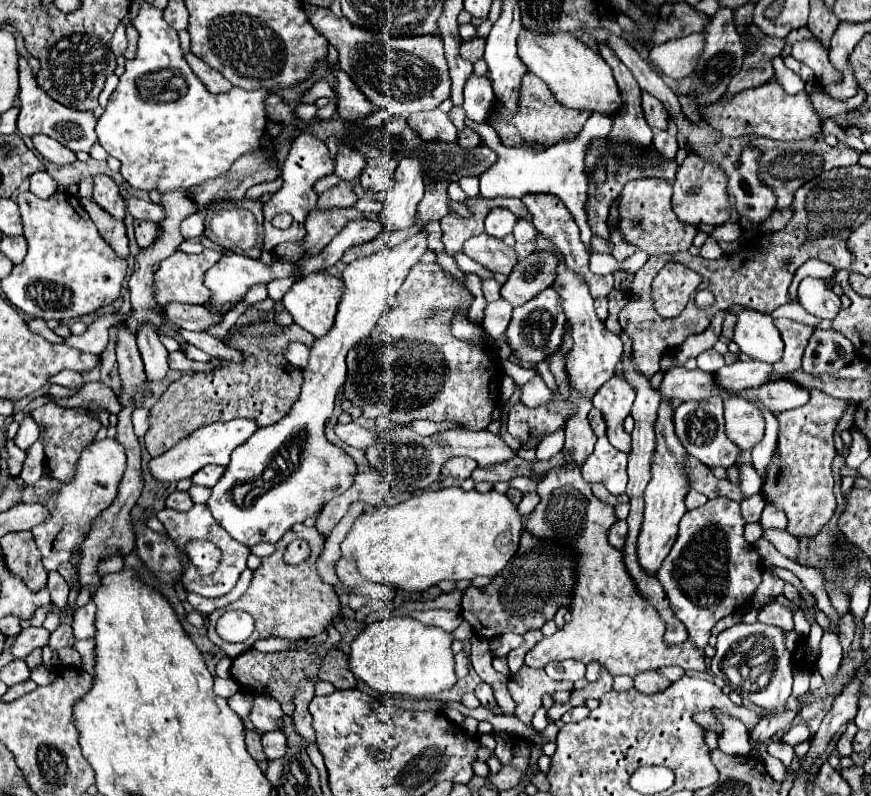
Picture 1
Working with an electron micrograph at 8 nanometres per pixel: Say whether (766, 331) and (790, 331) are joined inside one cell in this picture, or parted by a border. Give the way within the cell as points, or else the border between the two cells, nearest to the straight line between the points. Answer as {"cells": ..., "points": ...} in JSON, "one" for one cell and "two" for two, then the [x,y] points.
{"cells":"two","points":[[772,364],[778,363],[784,353],[781,332],[775,327],[773,319]]}

